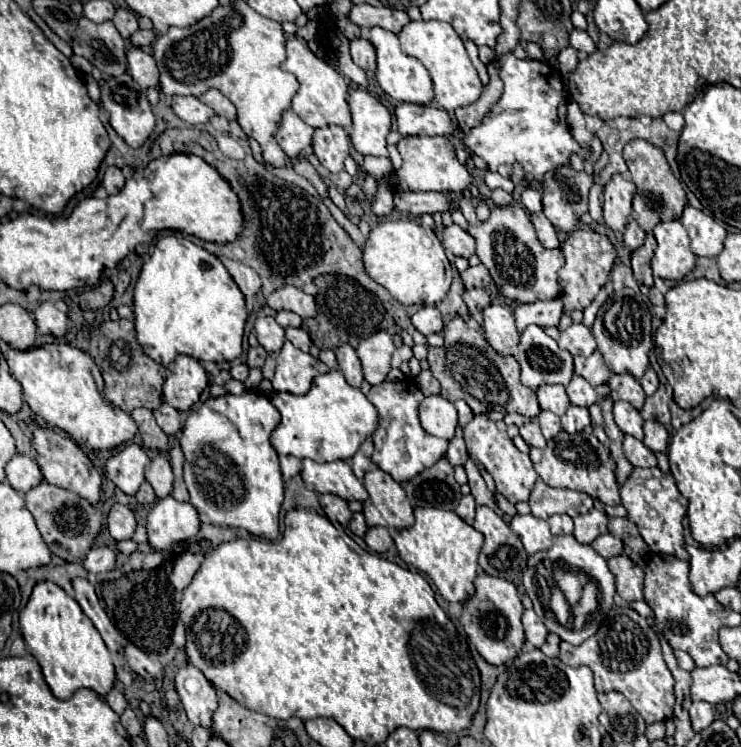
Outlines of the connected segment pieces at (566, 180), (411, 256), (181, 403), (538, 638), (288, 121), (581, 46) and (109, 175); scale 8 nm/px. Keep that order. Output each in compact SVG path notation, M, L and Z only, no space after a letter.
M571 165L557 167L543 175L543 213L557 231L571 233L579 225L579 217L587 213L591 185L593 175L575 171Z
M395 219L375 225L363 247L363 267L401 305L435 305L451 287L451 265L441 241L417 221Z
M179 355L163 385L165 403L177 411L187 411L199 401L199 395L207 385L207 373L201 363L189 355Z
M529 609L529 611L523 613L523 625L525 625L525 637L527 637L527 641L531 645L535 645L535 647L541 647L545 643L547 635L549 635L549 631L543 625L543 621L535 615L533 609Z
M287 109L283 113L283 121L277 131L279 147L289 157L297 157L303 153L303 149L307 149L311 145L311 137L313 137L313 129L309 125L305 125L295 111Z
M575 29L575 31L571 33L569 41L571 41L571 45L573 45L577 51L593 53L593 51L597 49L597 47L595 47L595 43L593 43L593 39L587 35L587 31L579 31L579 29Z
M107 167L105 175L103 175L103 187L107 189L109 195L115 195L117 191L121 191L121 187L125 185L125 177L121 173L119 167Z

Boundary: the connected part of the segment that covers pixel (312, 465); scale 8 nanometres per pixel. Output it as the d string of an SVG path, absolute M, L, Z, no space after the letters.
M303 459L301 477L305 487L317 493L333 493L345 501L365 501L369 495L363 483L353 475L353 469L347 461L317 463Z

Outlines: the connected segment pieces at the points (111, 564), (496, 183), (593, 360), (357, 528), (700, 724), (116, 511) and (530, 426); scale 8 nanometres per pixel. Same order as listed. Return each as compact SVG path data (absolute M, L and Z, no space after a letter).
M93 547L83 561L85 569L91 573L107 573L117 565L117 553L109 547Z
M495 171L485 173L485 183L487 183L489 189L503 189L507 193L513 193L513 189L515 189L515 183L509 177L503 177L503 175L495 173Z
M593 351L593 355L589 355L589 357L577 355L575 357L575 374L585 377L593 387L607 383L611 377L611 371L607 369L599 351Z
M353 513L353 519L351 519L351 523L349 523L349 529L351 529L355 535L359 535L359 537L365 535L367 525L365 525L365 517L363 517L363 513Z
M695 701L689 709L689 715L691 715L691 725L695 731L709 727L709 723L713 723L713 719L715 719L713 707L705 701Z
M115 503L109 511L107 517L107 529L111 533L111 537L115 541L123 541L123 539L131 539L137 527L137 519L133 515L133 511L127 505Z
M533 419L529 423L525 423L523 427L519 427L519 435L525 439L525 443L529 447L545 447L545 437L539 429L539 423Z

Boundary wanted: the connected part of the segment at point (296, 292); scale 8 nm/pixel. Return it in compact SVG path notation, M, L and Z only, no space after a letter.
M285 285L283 289L273 291L267 297L267 305L275 311L293 311L299 317L307 319L307 317L315 317L317 315L317 307L315 307L315 299L307 293L303 293L301 289L293 287L293 285Z

